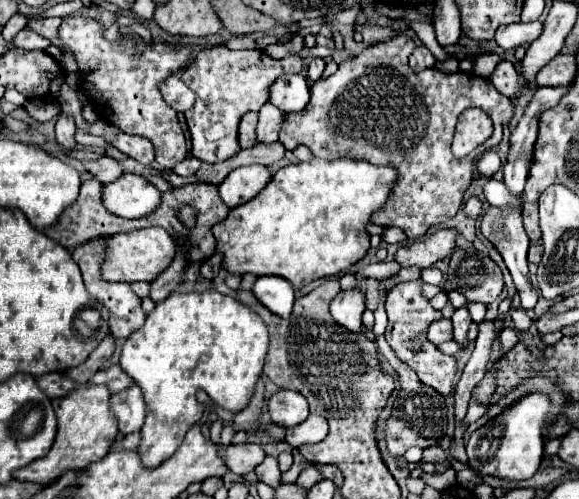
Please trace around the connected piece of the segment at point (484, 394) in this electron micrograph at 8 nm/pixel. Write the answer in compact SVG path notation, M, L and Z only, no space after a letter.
M499 357L495 359L495 363L491 365L491 369L485 373L485 377L481 379L481 383L473 389L473 399L475 401L479 401L481 405L489 405L489 401L491 401L491 395L495 393L493 389L495 389L495 367L497 367L497 361L499 361Z

